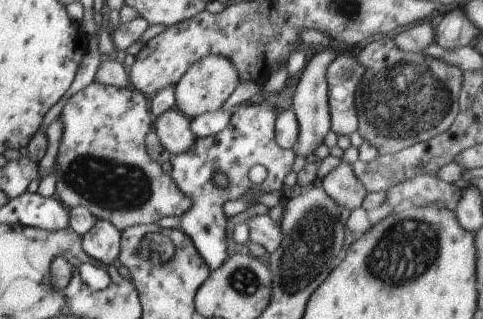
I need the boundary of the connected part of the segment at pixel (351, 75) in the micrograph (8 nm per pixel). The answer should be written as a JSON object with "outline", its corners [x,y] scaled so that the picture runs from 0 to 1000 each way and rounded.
{"outline":[[[700,172],[677,216],[685,408],[698,426],[741,411],[735,285],[756,216],[737,176]]]}

